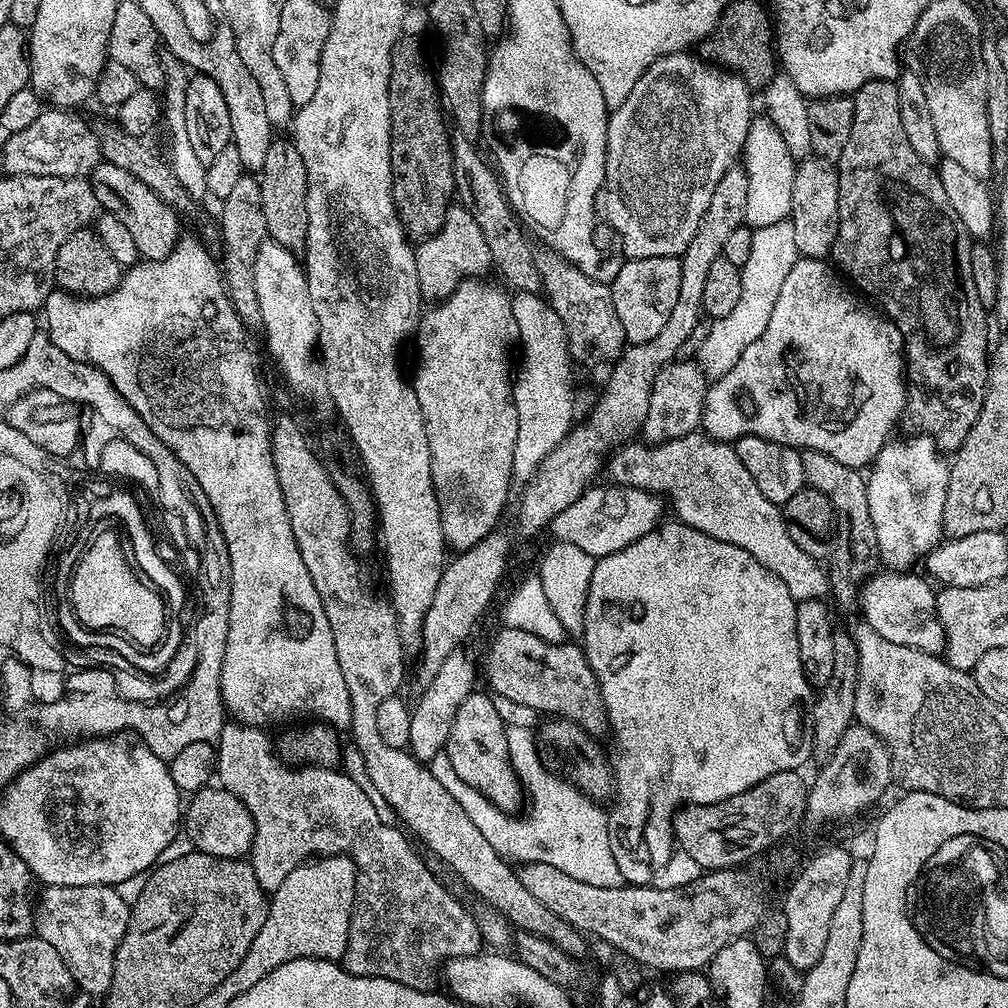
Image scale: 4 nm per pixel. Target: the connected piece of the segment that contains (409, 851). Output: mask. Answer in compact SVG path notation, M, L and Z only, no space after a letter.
M239 722L225 723L224 728L221 730L218 747L216 748L216 776L218 777L219 787L225 788L227 792L234 794L241 800L246 806L246 810L250 810L250 818L254 818L254 842L252 843L252 850L250 853L250 863L264 893L271 894L276 892L278 886L282 886L286 874L290 874L290 870L294 870L299 864L304 863L305 860L319 858L321 856L339 856L343 854L351 858L356 867L356 901L352 904L350 934L348 935L348 945L344 951L344 958L342 961L342 967L350 974L354 974L355 976L369 976L370 978L390 978L402 986L410 986L411 988L417 988L418 990L426 992L435 985L432 984L435 980L437 983L438 973L441 971L442 965L448 960L453 960L459 956L475 956L477 952L481 951L482 941L480 938L480 931L476 925L476 919L473 913L468 913L467 910L464 909L442 885L440 885L439 878L428 869L427 864L420 858L419 854L412 849L413 841L409 839L395 823L393 823L394 825L387 824L387 822L380 817L380 812L376 809L377 801L370 795L369 789L365 787L363 783L360 785L354 777L347 776L344 772L336 772L340 770L333 770L328 766L293 766L291 763L285 762L274 751L274 740L271 740L264 731L265 729L263 727L253 726L251 724L241 724Z

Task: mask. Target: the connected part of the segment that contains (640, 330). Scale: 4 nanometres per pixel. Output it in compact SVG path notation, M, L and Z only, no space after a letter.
M674 256L625 259L623 263L616 268L616 277L610 282L612 301L614 310L618 310L618 322L622 322L625 341L639 346L650 342L650 338L662 330L666 318L670 318L670 310L674 310L674 302L678 302L682 270L679 259Z

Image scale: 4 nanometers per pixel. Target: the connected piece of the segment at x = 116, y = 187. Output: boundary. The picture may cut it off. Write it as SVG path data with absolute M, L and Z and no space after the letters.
M101 162L90 173L90 179L101 209L123 222L144 260L165 260L176 249L182 235L181 217L176 209L162 202L162 198L158 198L158 194L154 194L154 190L150 190L142 178L130 174L130 170L122 170L122 166Z

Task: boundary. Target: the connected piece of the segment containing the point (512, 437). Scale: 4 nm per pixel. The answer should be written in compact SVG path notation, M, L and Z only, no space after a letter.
M477 278L474 280L464 280L458 286L458 290L454 290L454 294L447 296L445 300L433 303L432 308L423 313L420 317L420 326L416 329L414 333L414 341L416 340L416 377L413 375L411 377L410 383L412 388L416 392L416 397L418 398L418 406L422 406L422 418L426 422L426 442L430 442L430 458L432 459L432 481L436 487L437 493L442 494L440 496L440 513L442 514L442 534L444 535L444 543L453 553L459 554L466 551L470 546L474 546L482 538L489 536L492 531L497 527L496 524L500 520L500 515L504 512L504 507L508 504L508 491L513 491L512 484L512 472L511 466L514 465L514 446L515 442L518 441L518 415L514 406L514 398L512 397L512 384L510 381L514 376L514 356L512 360L512 344L514 345L519 341L520 335L518 334L518 321L514 318L514 306L512 305L512 296L510 295L509 289L507 287L501 286L499 283L491 284L491 279L488 278Z

